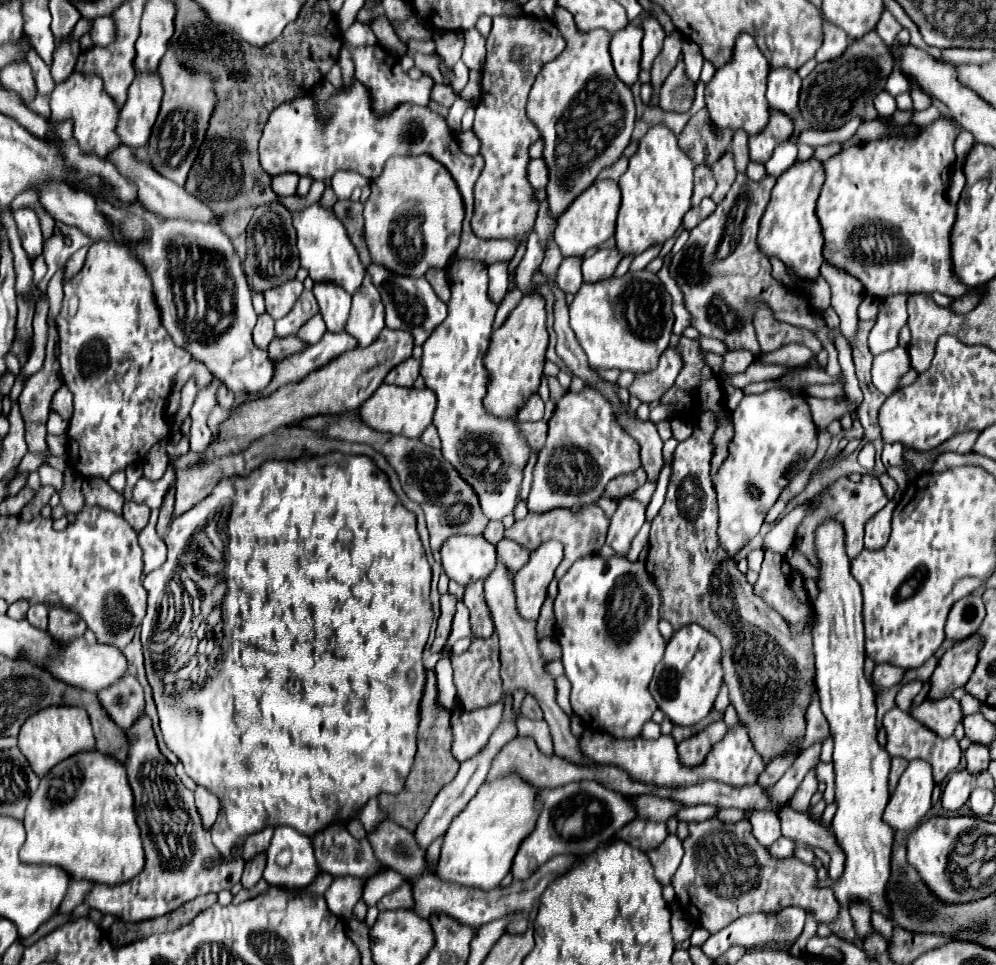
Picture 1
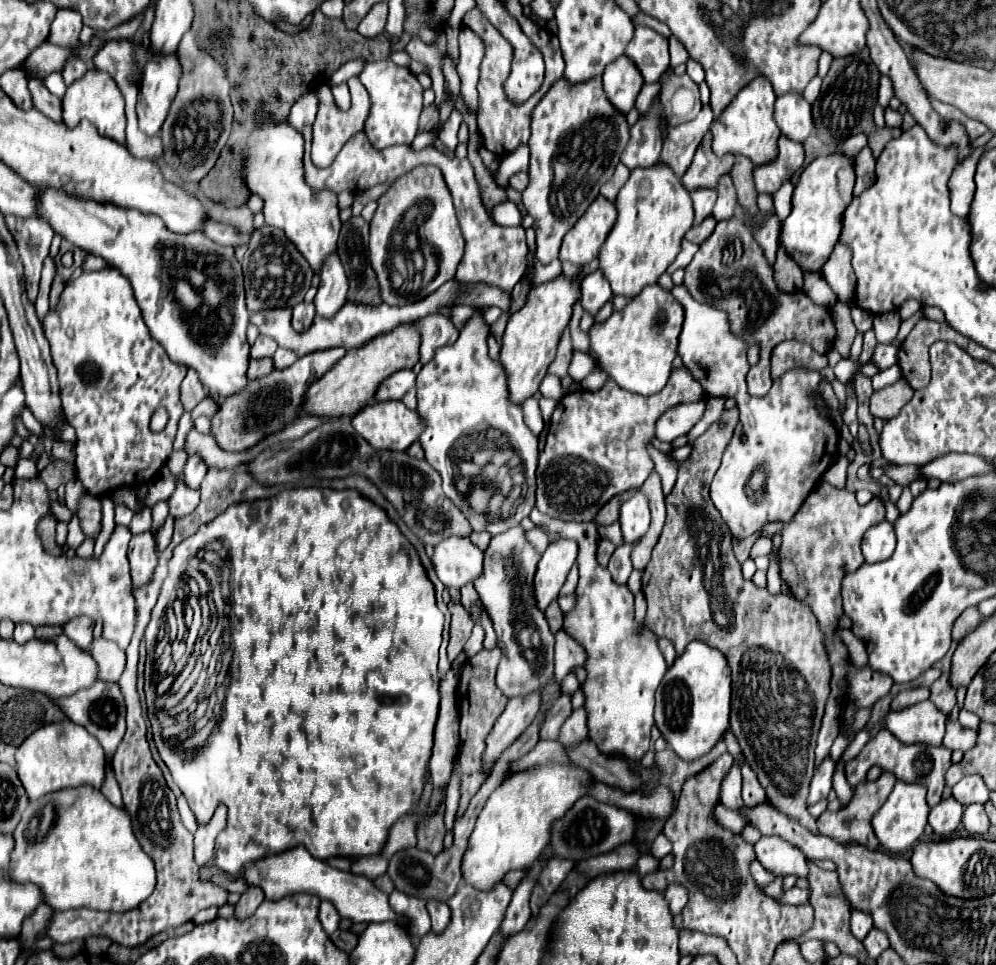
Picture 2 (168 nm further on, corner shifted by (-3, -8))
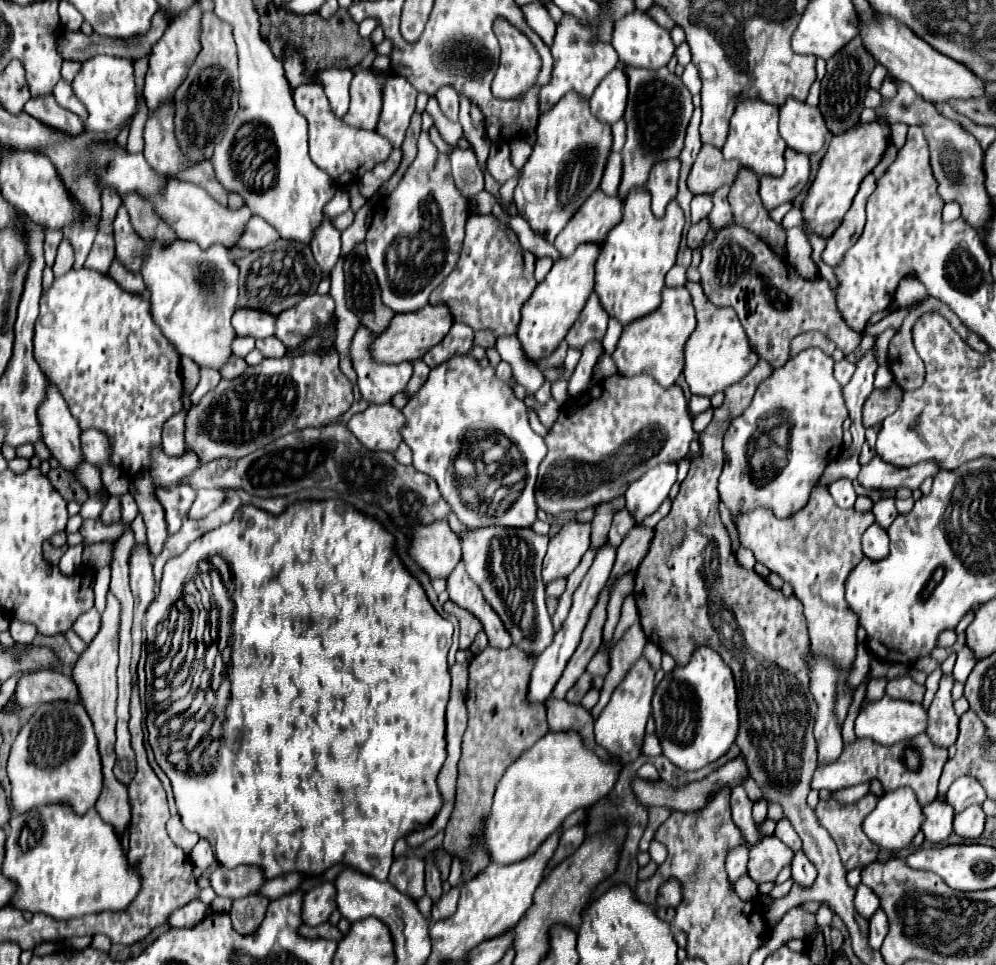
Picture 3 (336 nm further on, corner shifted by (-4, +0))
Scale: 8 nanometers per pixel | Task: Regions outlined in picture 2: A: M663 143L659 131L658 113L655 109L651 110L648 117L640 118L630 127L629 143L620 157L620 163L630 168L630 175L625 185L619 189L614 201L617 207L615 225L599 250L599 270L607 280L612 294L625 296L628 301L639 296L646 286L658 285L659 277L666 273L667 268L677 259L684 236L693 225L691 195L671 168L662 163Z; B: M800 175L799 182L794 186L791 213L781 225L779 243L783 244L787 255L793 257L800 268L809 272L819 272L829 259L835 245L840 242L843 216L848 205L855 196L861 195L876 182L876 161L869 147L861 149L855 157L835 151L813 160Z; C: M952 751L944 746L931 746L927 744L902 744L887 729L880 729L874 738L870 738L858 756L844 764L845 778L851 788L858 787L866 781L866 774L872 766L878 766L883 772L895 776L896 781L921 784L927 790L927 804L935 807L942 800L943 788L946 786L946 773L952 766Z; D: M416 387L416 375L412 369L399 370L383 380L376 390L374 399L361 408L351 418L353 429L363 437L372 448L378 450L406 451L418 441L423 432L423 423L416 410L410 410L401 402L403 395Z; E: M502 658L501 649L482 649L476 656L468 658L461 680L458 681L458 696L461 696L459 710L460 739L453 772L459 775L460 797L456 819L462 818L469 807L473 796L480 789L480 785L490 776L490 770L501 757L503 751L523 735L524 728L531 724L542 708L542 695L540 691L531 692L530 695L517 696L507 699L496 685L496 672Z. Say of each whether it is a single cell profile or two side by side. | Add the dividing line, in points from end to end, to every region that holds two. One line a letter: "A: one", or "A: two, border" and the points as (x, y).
A: two, border (661, 163), (657, 162), (649, 167), (638, 166), (631, 170)
B: two, border (854, 157), (855, 181), (853, 193), (855, 195)
C: one
D: two, border (374, 399), (377, 401), (400, 401)
E: two, border (508, 699), (503, 711), (494, 721), (485, 740), (482, 764), (485, 769), (489, 770)

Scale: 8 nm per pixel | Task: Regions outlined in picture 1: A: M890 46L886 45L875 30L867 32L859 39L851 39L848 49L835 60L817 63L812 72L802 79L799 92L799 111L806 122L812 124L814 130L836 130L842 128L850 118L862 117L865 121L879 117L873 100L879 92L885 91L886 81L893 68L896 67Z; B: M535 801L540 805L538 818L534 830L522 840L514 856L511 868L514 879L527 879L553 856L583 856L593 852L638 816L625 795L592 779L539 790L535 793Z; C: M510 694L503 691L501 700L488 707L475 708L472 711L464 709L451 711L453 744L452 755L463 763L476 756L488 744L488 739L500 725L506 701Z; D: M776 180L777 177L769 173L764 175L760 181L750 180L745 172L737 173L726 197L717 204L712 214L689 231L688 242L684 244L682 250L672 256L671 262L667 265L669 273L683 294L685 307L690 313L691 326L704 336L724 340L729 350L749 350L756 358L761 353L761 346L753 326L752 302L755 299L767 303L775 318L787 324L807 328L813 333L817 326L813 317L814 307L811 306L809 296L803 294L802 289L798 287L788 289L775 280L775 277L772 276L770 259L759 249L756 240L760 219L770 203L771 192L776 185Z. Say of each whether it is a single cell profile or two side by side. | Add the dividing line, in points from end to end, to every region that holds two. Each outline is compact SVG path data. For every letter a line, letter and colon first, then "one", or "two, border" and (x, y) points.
A: one
B: one
C: one
D: one

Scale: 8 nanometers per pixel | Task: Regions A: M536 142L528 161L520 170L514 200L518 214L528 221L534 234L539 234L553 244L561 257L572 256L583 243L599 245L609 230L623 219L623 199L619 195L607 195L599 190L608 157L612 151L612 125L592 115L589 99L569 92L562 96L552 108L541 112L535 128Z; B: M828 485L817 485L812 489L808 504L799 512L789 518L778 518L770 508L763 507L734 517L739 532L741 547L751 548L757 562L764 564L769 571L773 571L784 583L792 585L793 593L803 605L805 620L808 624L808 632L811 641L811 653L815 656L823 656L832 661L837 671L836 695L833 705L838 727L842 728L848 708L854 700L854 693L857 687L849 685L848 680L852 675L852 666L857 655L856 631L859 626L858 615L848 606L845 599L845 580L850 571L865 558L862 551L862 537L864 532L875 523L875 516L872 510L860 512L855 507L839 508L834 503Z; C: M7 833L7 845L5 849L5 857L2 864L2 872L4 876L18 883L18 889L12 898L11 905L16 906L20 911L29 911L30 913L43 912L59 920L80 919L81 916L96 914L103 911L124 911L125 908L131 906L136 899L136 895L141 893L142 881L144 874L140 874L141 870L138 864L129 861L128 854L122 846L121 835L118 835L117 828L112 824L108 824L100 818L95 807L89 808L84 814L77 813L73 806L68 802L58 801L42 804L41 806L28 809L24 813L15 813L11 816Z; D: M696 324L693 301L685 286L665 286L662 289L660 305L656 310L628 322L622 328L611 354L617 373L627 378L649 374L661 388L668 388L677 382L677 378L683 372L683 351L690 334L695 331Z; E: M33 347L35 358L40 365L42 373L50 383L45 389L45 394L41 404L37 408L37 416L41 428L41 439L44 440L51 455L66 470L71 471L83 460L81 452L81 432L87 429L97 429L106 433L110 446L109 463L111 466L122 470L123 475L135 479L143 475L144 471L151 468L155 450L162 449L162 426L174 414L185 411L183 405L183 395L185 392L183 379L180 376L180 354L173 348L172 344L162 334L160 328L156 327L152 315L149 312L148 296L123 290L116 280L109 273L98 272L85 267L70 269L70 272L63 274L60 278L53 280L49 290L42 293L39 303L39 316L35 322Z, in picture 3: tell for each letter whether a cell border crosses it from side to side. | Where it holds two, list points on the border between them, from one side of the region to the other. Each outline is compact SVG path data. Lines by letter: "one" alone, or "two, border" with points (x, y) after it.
A: two, border (598, 189), (579, 206), (568, 223), (555, 237), (553, 244)
B: one
C: one
D: one
E: two, border (50, 382), (57, 385), (67, 403), (69, 412), (82, 431)

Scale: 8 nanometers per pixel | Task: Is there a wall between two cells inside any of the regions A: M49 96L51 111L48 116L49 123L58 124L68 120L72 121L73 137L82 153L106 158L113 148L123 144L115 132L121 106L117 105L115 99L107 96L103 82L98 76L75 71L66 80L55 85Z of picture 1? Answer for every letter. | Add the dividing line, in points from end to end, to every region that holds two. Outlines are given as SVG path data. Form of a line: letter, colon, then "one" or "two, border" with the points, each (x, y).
A: one

